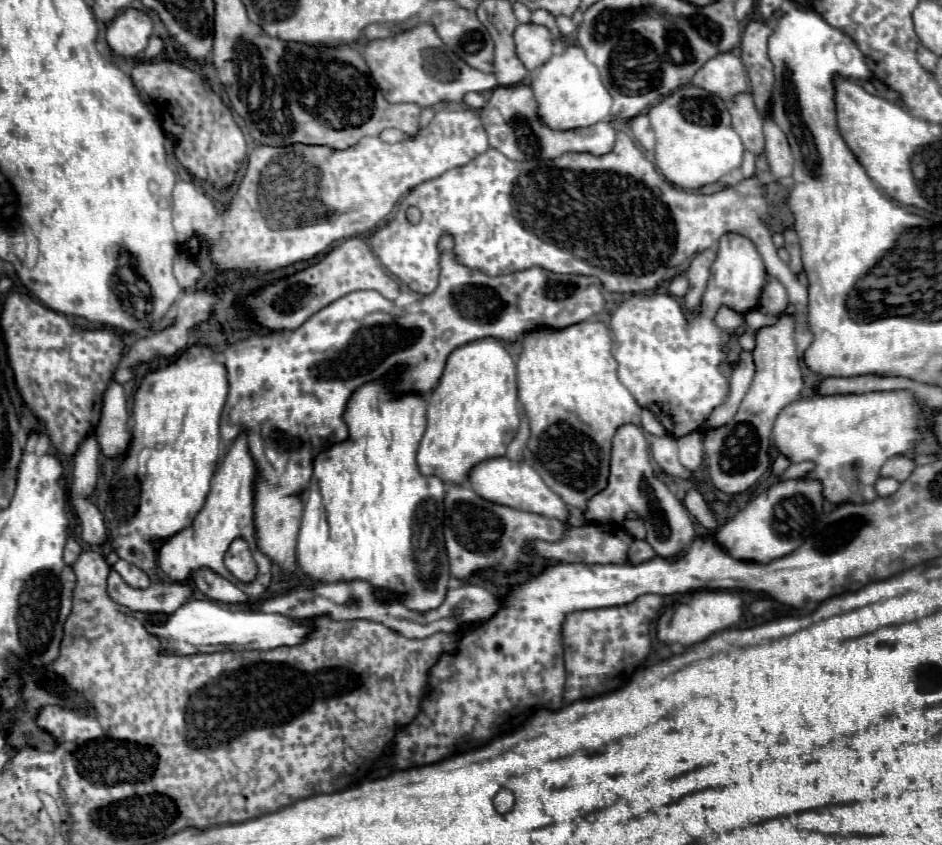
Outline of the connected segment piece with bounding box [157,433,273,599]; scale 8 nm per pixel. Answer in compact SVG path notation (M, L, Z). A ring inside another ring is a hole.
M239 433L235 437L233 445L229 447L229 451L225 453L223 461L217 465L213 479L211 479L211 489L209 489L207 499L205 499L205 505L195 515L193 523L187 529L179 531L177 535L161 541L161 547L157 551L157 561L159 561L161 573L167 575L167 579L187 581L191 571L195 571L199 567L211 567L219 575L237 583L249 599L257 599L267 591L267 587L271 583L271 575L273 575L273 561L265 553L261 553L261 549L257 547L257 539L255 539L255 517L253 517L255 479L257 479L257 465L249 453L245 433ZM237 535L243 535L251 543L251 551L257 559L259 575L253 583L241 583L223 565L223 555L225 555L231 539L235 539Z

